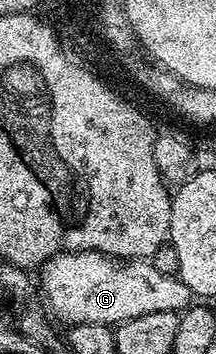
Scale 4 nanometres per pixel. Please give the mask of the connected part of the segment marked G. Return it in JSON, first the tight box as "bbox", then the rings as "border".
{"bbox":[37,252,193,326],"border":[[[63,252],[45,261],[39,274],[37,284],[42,299],[68,325],[118,326],[144,314],[183,311],[193,300],[193,293],[183,280],[161,273],[146,259],[123,261],[100,252]]]}

